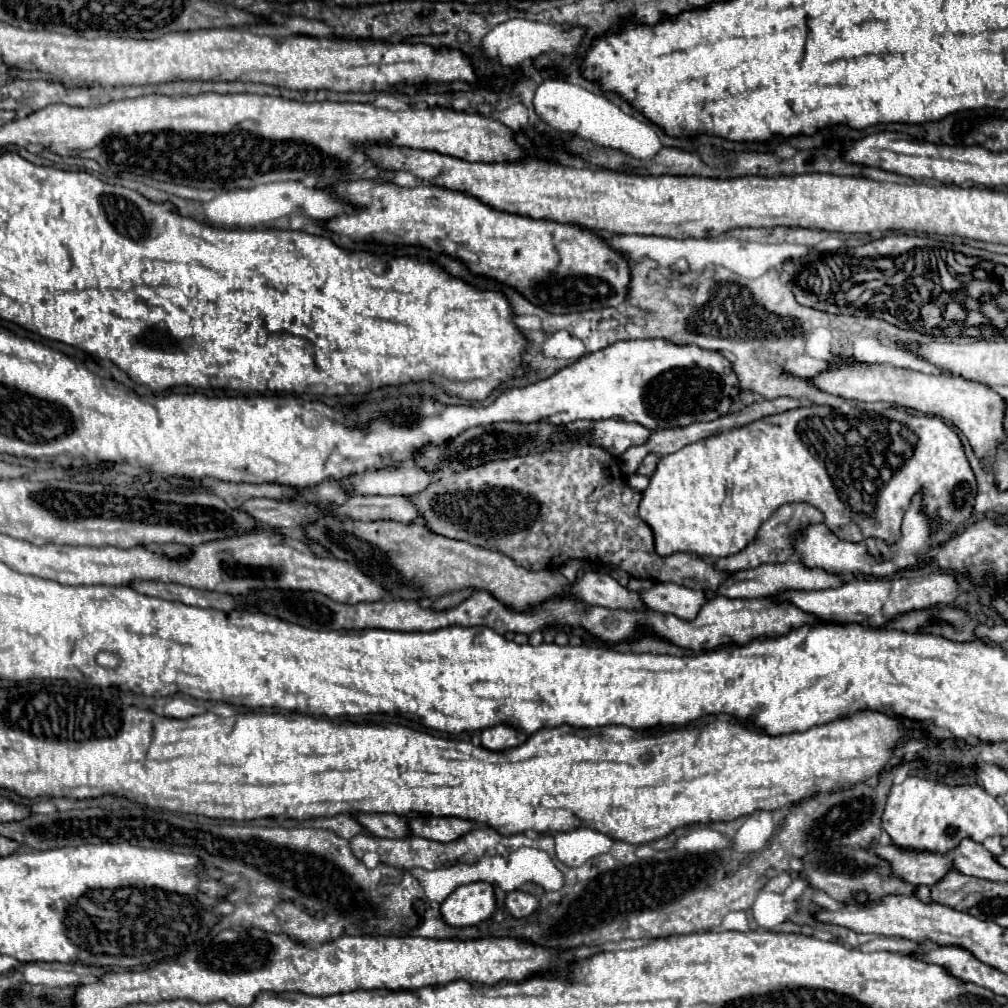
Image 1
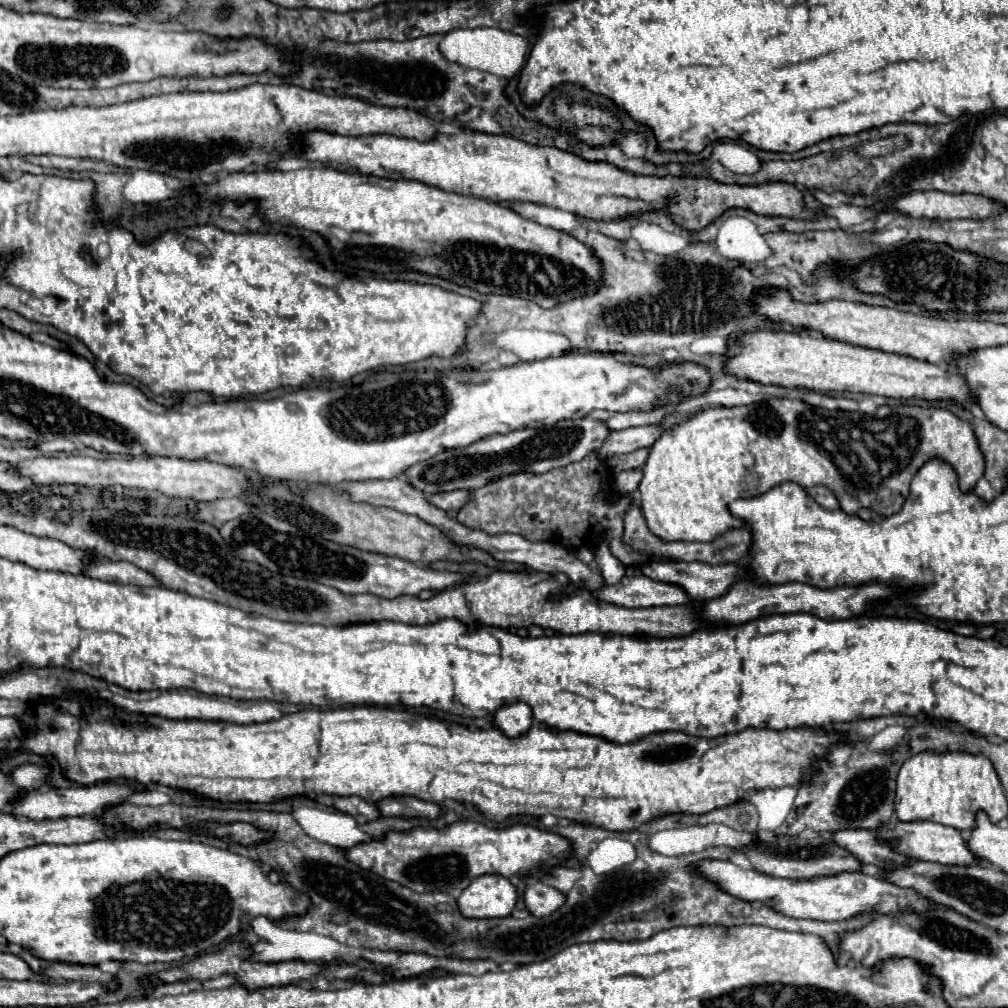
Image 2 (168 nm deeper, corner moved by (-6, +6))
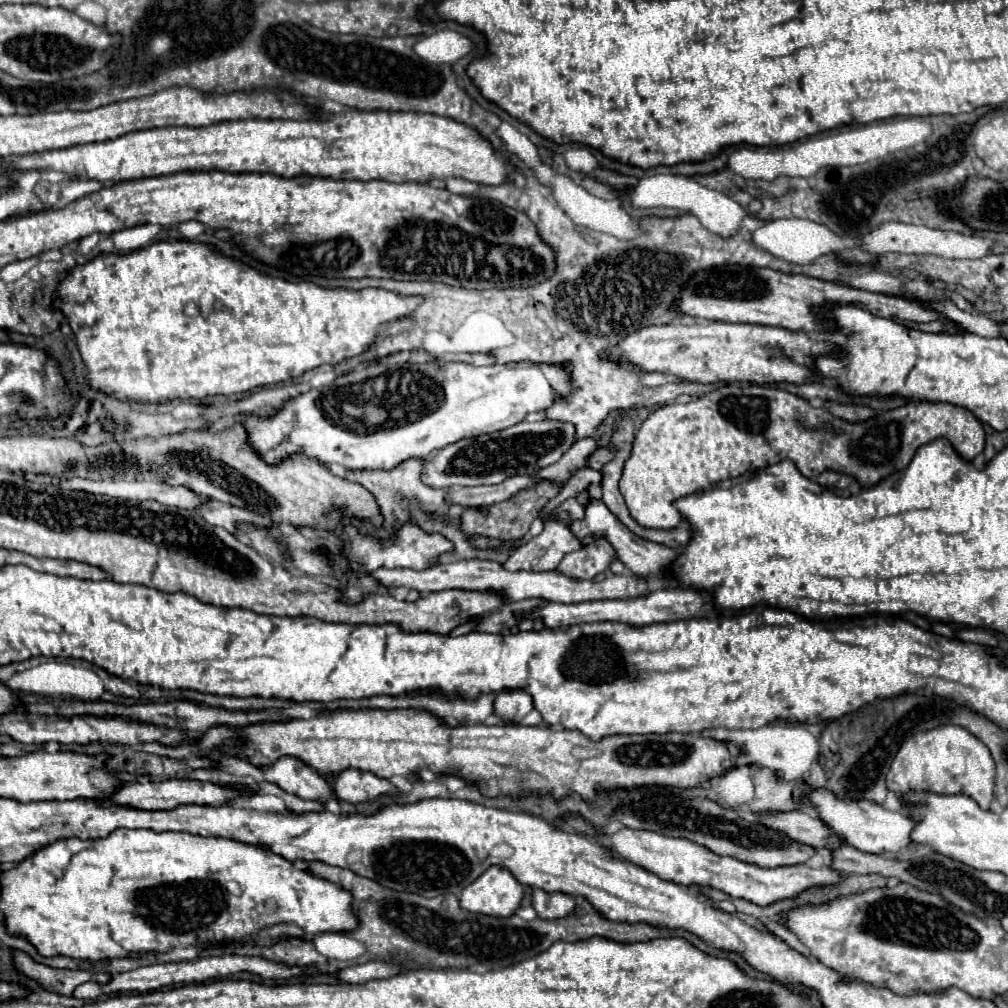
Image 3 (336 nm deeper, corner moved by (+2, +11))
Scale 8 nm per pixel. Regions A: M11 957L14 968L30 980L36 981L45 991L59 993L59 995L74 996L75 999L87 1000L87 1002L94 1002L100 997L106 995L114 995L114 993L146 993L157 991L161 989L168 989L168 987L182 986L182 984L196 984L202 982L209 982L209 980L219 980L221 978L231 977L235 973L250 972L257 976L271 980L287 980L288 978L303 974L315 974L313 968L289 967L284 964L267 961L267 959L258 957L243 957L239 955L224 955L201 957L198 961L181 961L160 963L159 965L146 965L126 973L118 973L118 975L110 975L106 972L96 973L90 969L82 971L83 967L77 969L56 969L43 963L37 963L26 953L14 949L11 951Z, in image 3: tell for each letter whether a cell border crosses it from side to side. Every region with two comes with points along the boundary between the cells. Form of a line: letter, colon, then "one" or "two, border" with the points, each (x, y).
A: two, border (111, 975), (104, 982), (91, 979), (78, 984), (73, 989), (73, 995)

